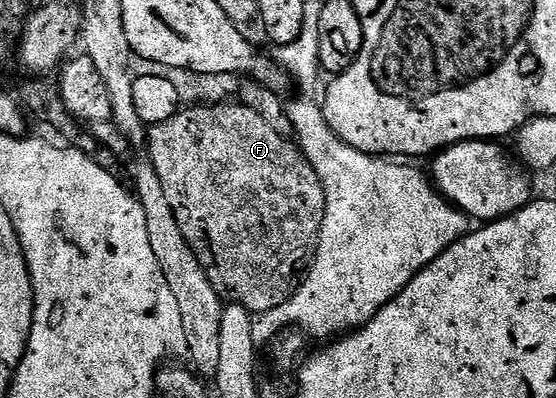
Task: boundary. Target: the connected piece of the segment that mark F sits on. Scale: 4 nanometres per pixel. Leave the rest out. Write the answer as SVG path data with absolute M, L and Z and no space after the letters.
M232 102L232 104L203 104L200 108L186 108L187 107L184 107L182 110L176 112L173 118L169 118L160 124L150 125L150 127L147 128L147 143L145 145L145 151L147 151L146 159L153 166L153 170L157 172L157 178L159 178L161 182L161 190L165 192L165 199L169 202L169 206L173 210L173 218L177 222L177 226L181 226L181 234L185 234L188 246L194 250L196 258L199 259L201 266L205 270L207 281L213 286L213 290L217 290L220 300L227 304L240 304L241 306L245 306L248 312L252 314L273 310L277 306L281 306L281 302L285 302L289 299L292 292L298 288L301 277L306 273L310 265L311 257L315 255L315 248L319 244L319 235L321 234L321 222L325 218L325 190L321 186L321 182L317 178L313 166L303 157L303 151L299 149L298 143L296 143L294 139L280 134L273 125L269 122L265 122L265 118L261 118L261 114L257 114L253 109L246 108L244 104L238 102Z

